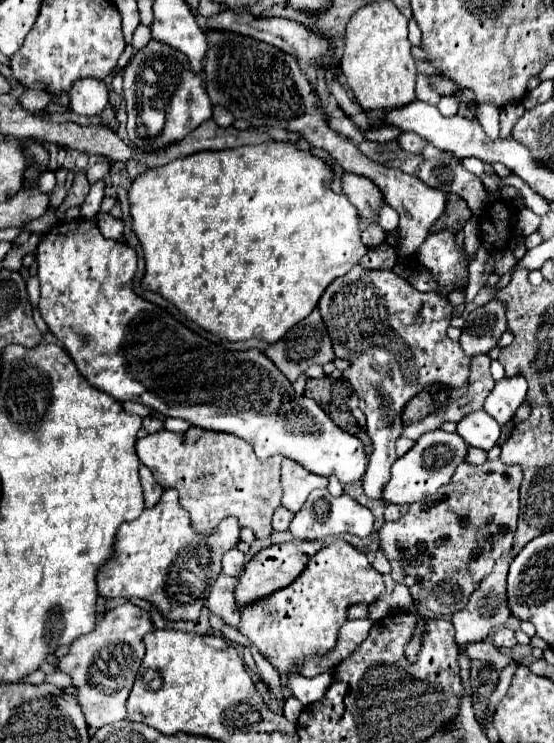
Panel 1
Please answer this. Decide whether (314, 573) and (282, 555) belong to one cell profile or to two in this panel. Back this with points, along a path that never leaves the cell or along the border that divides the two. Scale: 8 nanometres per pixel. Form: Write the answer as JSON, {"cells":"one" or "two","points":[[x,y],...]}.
{"cells":"two","points":[[255,603],[296,582],[301,572],[308,566],[311,558],[326,546]]}

